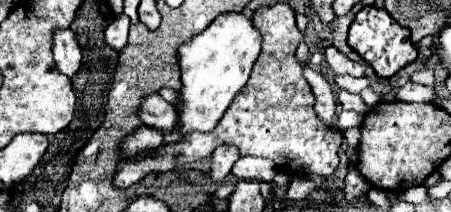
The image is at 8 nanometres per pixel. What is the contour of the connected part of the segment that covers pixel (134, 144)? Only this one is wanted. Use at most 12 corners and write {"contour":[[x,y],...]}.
{"contour":[[141,126],[123,144],[125,154],[137,154],[145,148],[159,148],[163,134]]}

